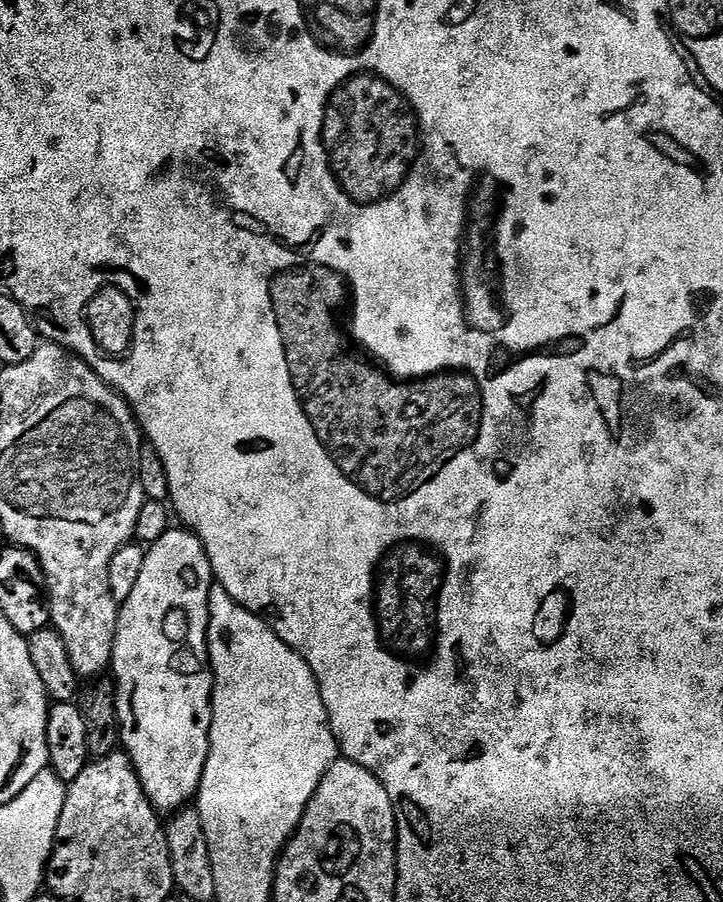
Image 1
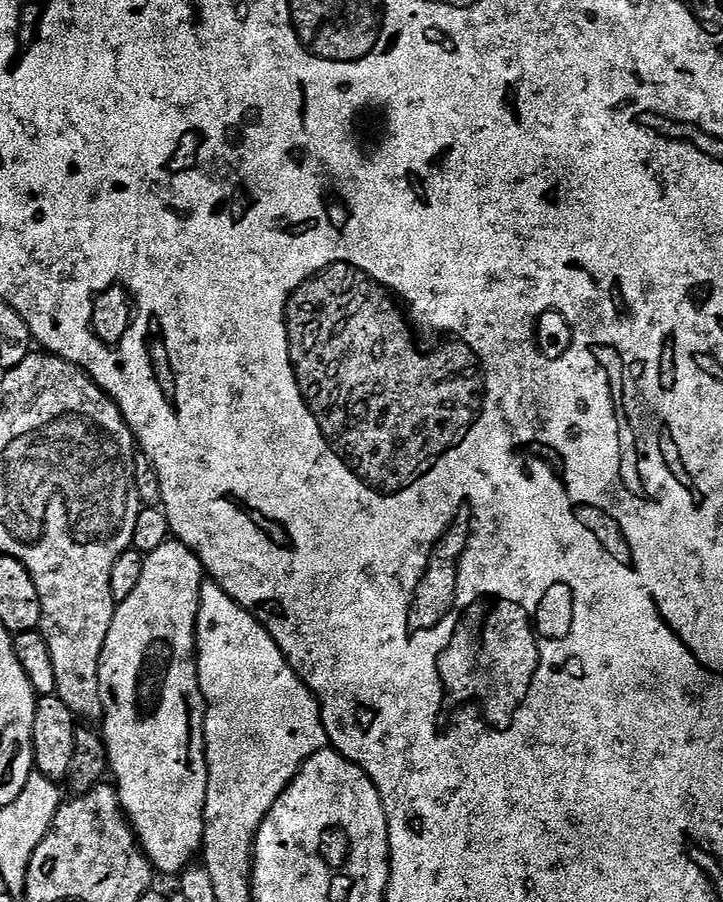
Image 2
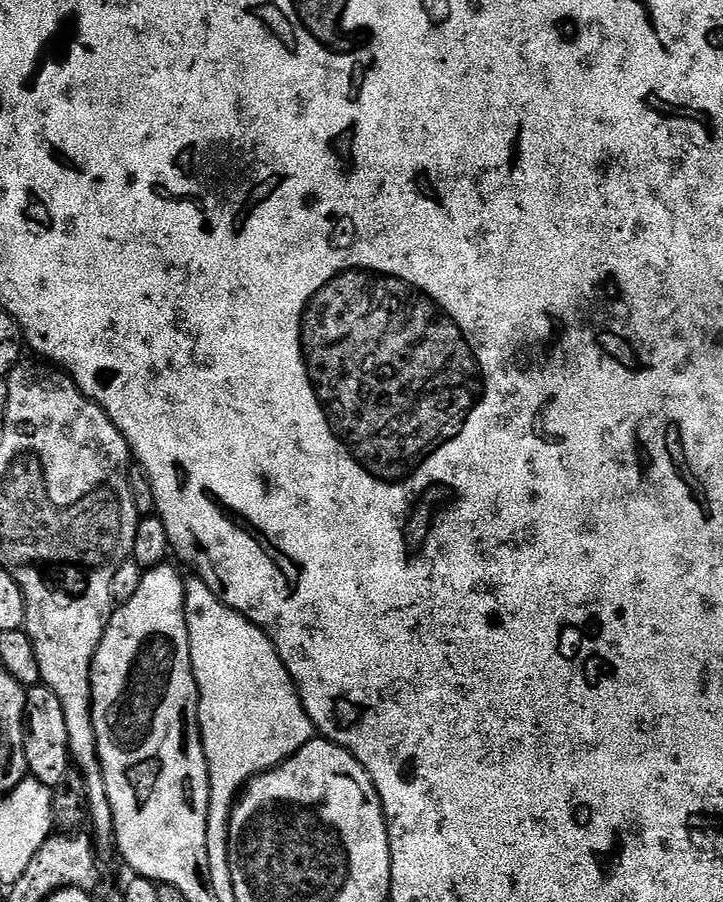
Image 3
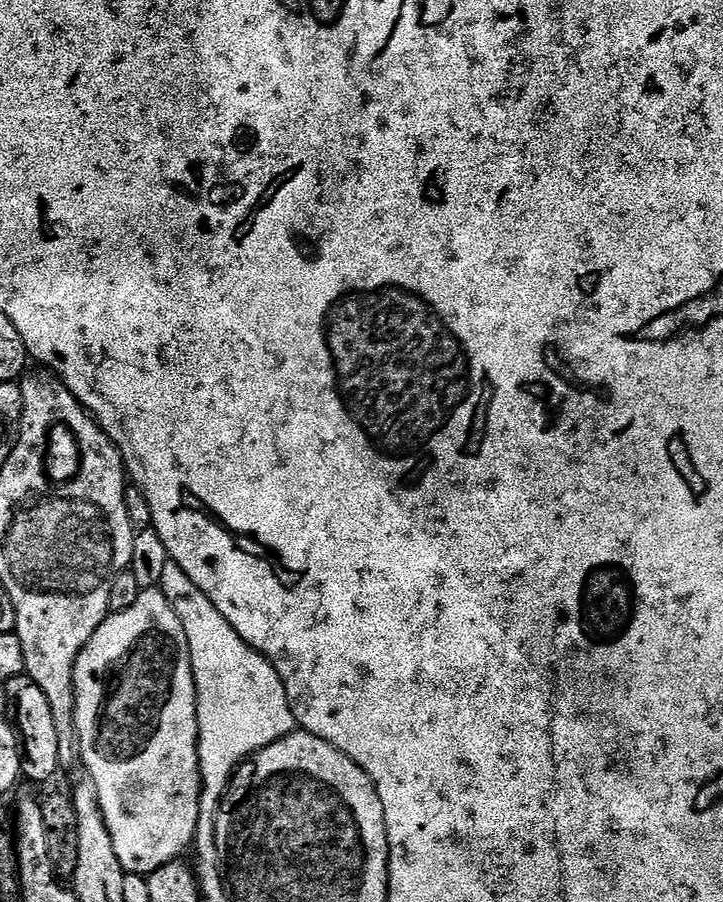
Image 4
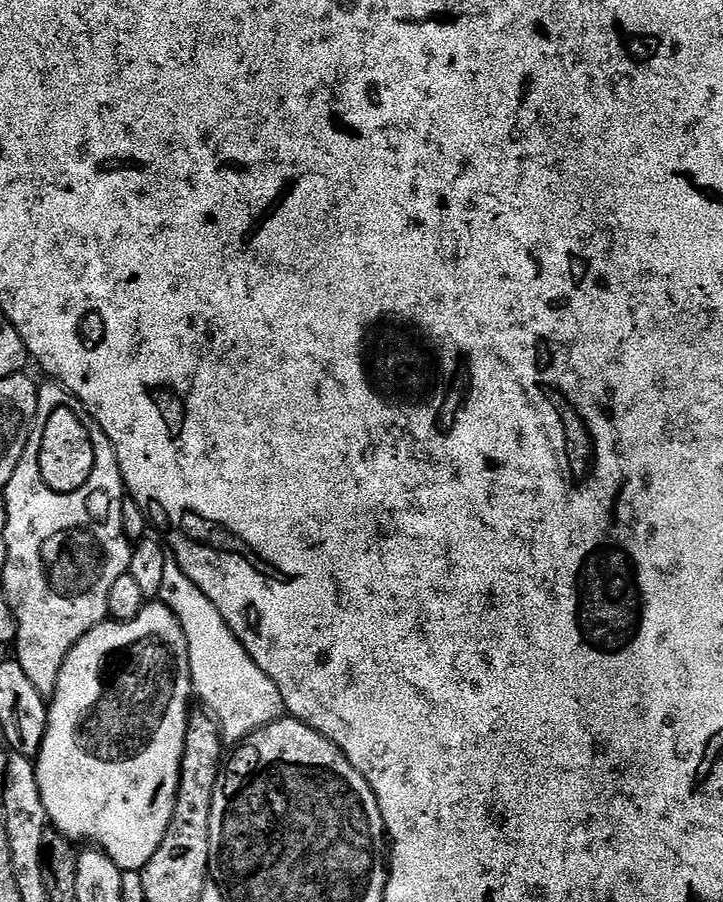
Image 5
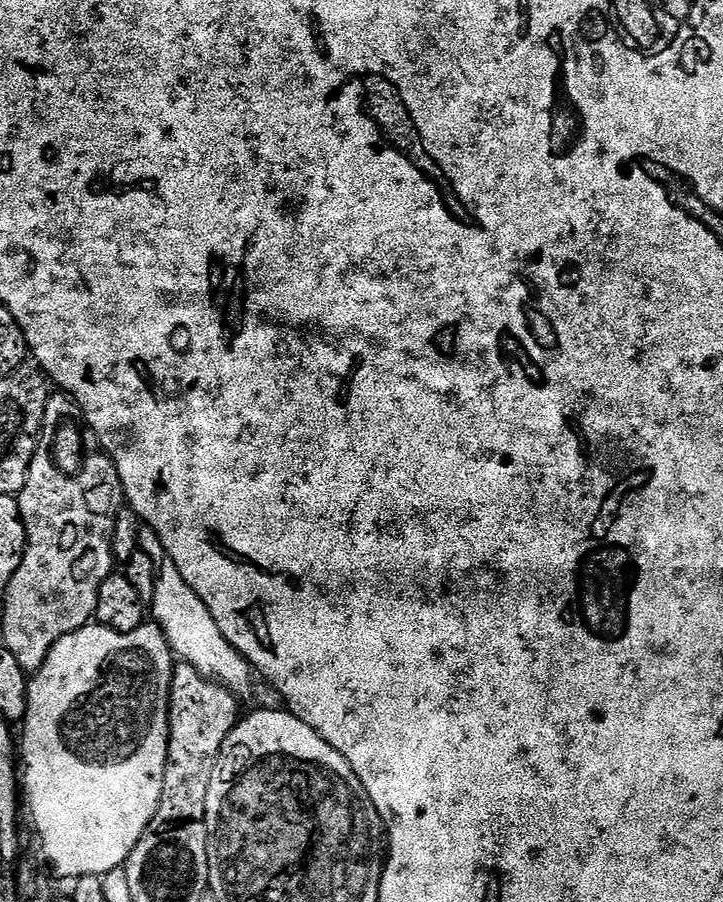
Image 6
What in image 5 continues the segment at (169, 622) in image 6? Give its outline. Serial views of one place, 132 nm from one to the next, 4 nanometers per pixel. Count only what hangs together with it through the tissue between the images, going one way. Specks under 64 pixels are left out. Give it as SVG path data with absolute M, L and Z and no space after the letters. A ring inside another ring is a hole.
M169 558L166 562L166 571L162 577L162 590L158 597L159 603L164 604L176 615L182 630L186 634L186 646L190 658L190 674L192 675L192 691L195 699L201 700L203 707L207 709L213 720L220 725L220 734L225 741L236 740L243 742L247 736L285 715L282 694L278 694L278 686L270 682L270 678L250 658L250 654L242 646L242 642L230 630L228 623L218 614L218 606L186 578L184 571L178 566L178 562Z

